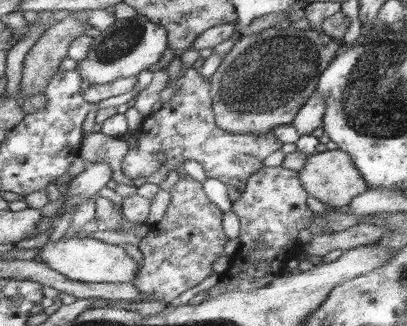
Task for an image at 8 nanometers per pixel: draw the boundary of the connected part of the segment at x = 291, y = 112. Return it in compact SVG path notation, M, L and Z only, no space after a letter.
M276 26L264 30L264 33L241 37L210 78L213 109L218 124L227 131L232 131L232 134L250 135L268 134L277 126L293 124L300 109L316 92L320 76L339 56L343 47L342 43L336 43L320 29L281 29Z

